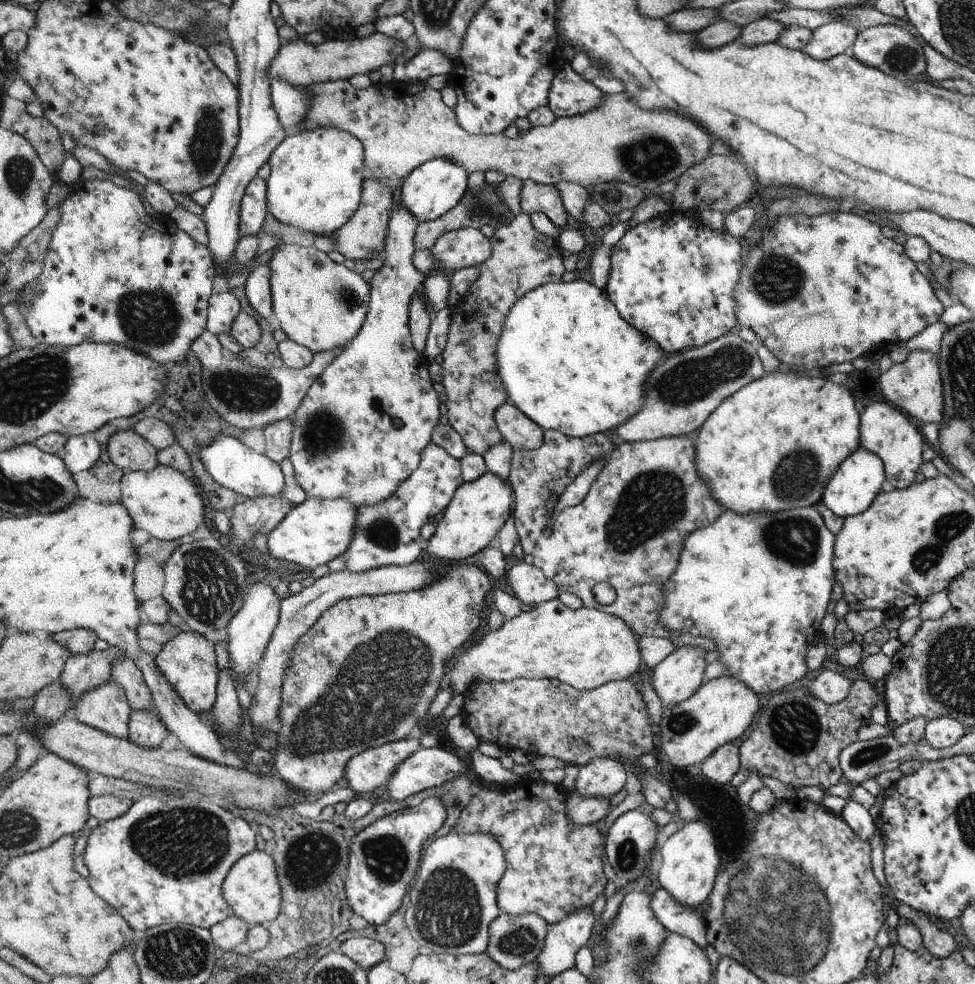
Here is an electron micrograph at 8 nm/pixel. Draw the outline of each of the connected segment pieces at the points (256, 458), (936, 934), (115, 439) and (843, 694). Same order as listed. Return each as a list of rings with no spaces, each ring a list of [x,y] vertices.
[[[219,436],[208,447],[201,449],[199,455],[217,483],[240,493],[244,498],[277,497],[284,494],[284,474],[280,465],[274,459],[248,448],[244,441],[236,437]]]
[[[902,904],[895,909],[904,921],[914,923],[918,927],[923,938],[922,946],[926,947],[930,954],[943,959],[951,952],[958,951],[953,931],[942,932],[940,928],[936,927],[936,923],[932,923],[928,915],[922,911],[908,908]]]
[[[134,430],[117,431],[107,440],[110,460],[125,473],[150,472],[159,463],[158,450]]]
[[[824,670],[812,680],[807,691],[826,704],[839,703],[848,696],[851,684],[852,682],[845,678],[842,673]]]

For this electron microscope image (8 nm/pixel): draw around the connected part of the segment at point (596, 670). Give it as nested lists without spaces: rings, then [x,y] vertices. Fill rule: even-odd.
[[[558,597],[553,598],[552,600],[543,602],[542,604],[533,606],[528,612],[521,612],[518,616],[515,616],[513,619],[504,621],[503,626],[500,630],[491,630],[485,638],[472,649],[467,650],[463,654],[459,654],[457,659],[454,659],[454,662],[450,665],[450,674],[447,675],[448,684],[454,690],[453,694],[467,694],[468,689],[474,687],[477,682],[488,679],[489,681],[511,681],[519,678],[527,679],[548,679],[556,678],[560,682],[566,682],[567,685],[573,686],[581,691],[589,691],[592,689],[597,689],[599,686],[605,685],[610,681],[621,681],[630,676],[634,676],[636,672],[640,672],[643,669],[644,662],[642,661],[642,655],[640,655],[640,648],[638,647],[638,638],[639,635],[636,634],[633,628],[627,624],[623,618],[620,618],[618,615],[610,614],[605,610],[600,610],[597,608],[588,608],[582,606],[580,609],[572,610],[569,607],[566,607]]]

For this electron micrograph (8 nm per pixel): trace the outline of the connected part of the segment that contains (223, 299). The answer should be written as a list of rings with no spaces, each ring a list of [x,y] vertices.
[[[232,291],[213,294],[209,301],[208,325],[215,335],[231,333],[233,322],[240,312],[239,298]]]

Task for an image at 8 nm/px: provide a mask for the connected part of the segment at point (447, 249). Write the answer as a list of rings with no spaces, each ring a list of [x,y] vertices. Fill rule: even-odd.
[[[460,227],[458,230],[453,230],[440,236],[431,248],[431,254],[437,261],[438,269],[451,273],[466,267],[479,267],[489,260],[493,254],[493,249],[492,242],[480,232],[480,229]]]

